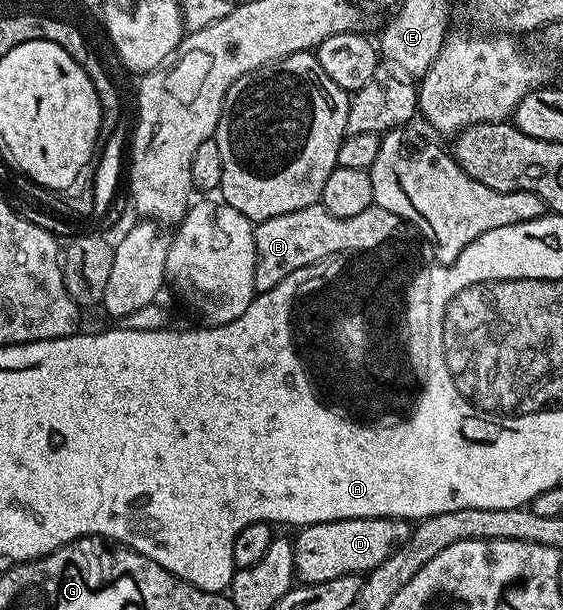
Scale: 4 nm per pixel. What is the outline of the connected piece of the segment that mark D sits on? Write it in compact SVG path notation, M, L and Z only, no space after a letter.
M345 518L335 522L317 522L297 531L294 543L294 572L299 583L336 580L336 576L375 570L402 543L410 539L411 523L405 518Z

